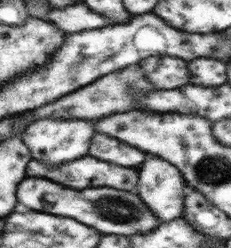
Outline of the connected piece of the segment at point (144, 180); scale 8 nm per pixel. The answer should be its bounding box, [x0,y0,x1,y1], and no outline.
[135,154,186,223]

